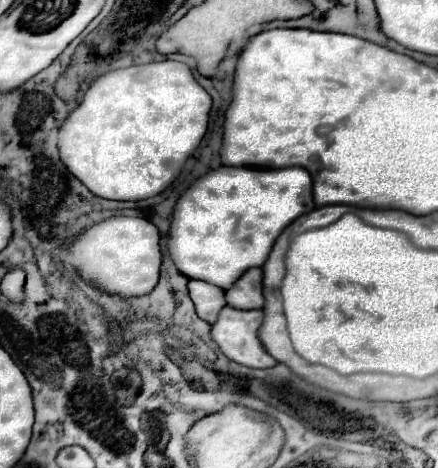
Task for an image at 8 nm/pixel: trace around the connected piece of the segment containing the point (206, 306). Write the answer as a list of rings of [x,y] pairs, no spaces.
[[[190,281],[188,293],[190,293],[190,299],[194,301],[198,317],[208,323],[214,323],[220,309],[226,305],[224,291],[206,281]]]

